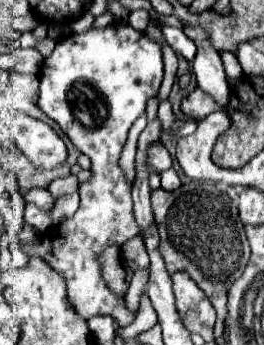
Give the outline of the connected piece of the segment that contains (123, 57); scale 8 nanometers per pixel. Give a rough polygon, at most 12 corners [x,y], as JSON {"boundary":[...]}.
{"boundary":[[63,38],[37,106],[91,158],[73,218],[23,244],[81,318],[133,322],[97,254],[139,234],[117,160],[163,82],[161,46]]}

